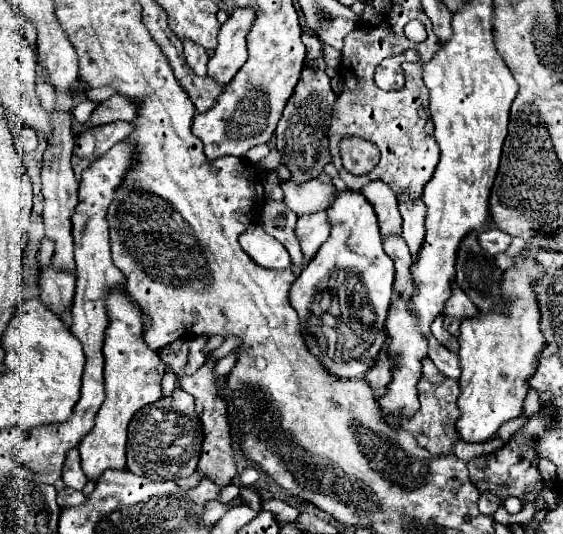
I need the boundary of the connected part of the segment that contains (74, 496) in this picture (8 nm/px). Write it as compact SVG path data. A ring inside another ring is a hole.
M65 488L65 490L59 490L57 492L57 504L61 508L71 508L71 506L81 506L85 502L85 494L79 492L79 490L73 490L73 488Z

